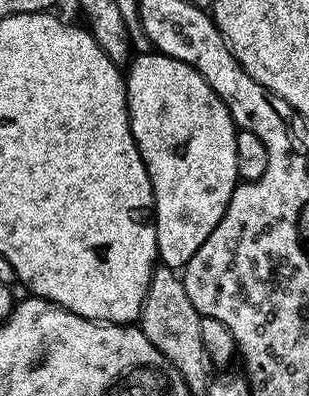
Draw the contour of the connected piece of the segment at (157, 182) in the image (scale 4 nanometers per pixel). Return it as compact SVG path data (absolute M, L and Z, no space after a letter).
M156 50L140 53L128 65L125 97L129 103L131 134L135 138L153 187L157 259L166 269L183 270L187 262L195 258L195 250L199 250L199 246L207 242L211 230L219 226L219 218L223 218L231 202L231 194L238 186L235 138L239 129L234 124L227 106L223 106L215 90L211 90L211 86L203 82L203 78L194 68L187 66L187 62L179 62Z

